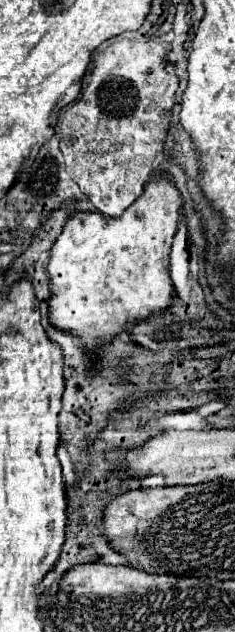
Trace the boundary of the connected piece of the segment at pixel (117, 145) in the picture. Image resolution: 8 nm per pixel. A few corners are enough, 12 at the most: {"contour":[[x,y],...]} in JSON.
{"contour":[[150,38],[94,54],[60,112],[82,194],[116,218],[164,150],[180,82]]}

